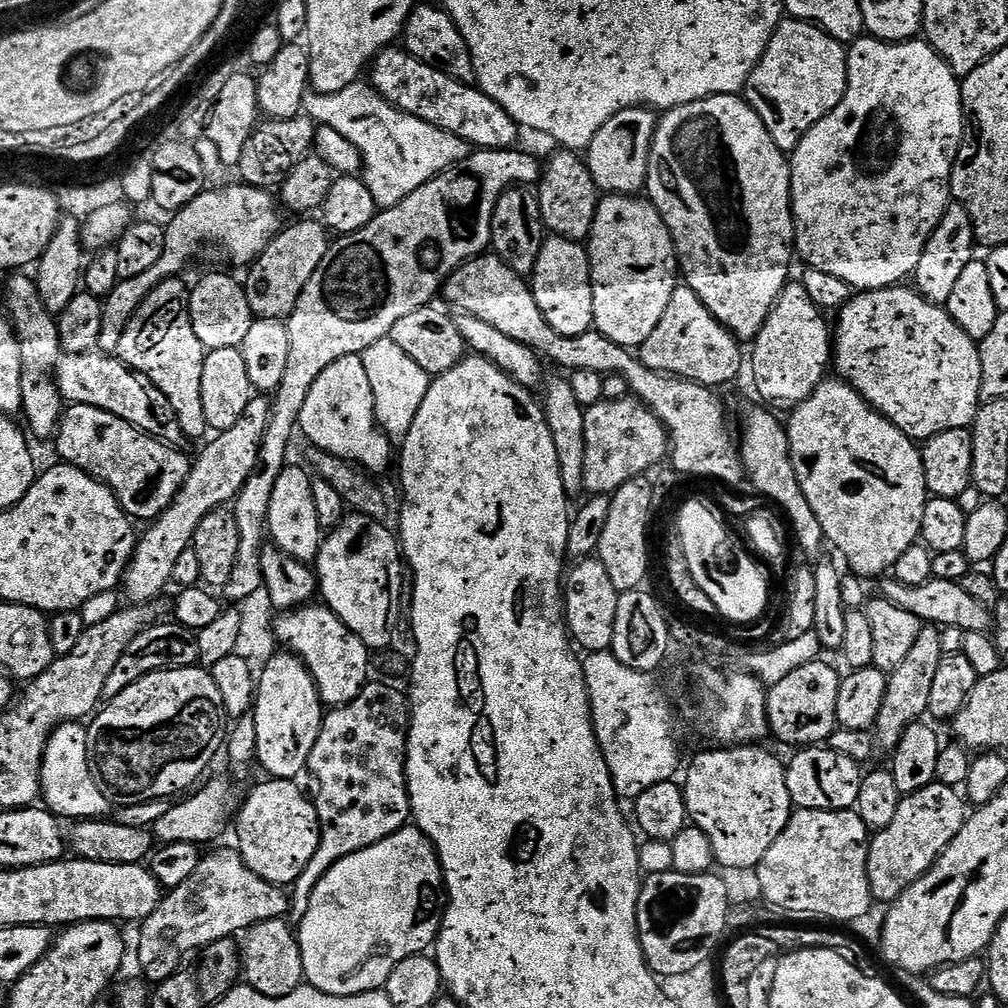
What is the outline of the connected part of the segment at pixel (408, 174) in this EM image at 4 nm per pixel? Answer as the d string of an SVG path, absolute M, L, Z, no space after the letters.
M368 82L351 84L334 94L313 91L304 97L303 111L309 112L317 120L315 122L317 125L338 130L338 134L342 134L342 138L350 138L350 142L354 142L354 146L358 146L358 150L364 158L362 179L377 205L380 206L391 206L402 202L415 188L422 187L429 180L428 155L440 156L444 166L459 165L470 155L469 145L465 144L463 140L458 139L454 134L444 132L438 126L430 126L430 122L422 122L422 118L414 118L398 108L393 108L391 102L382 99Z

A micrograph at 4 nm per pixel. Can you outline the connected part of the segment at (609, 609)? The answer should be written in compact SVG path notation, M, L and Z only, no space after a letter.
M599 558L573 563L567 569L566 579L562 584L564 619L568 626L568 635L577 649L584 648L585 653L606 652L611 649L620 594L614 582L610 582L610 574L606 574L606 566Z

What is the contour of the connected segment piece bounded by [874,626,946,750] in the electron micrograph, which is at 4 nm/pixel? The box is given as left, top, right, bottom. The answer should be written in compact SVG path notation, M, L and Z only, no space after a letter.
M936 626L921 627L917 641L903 659L902 664L890 673L886 686L886 698L882 710L876 719L874 729L875 739L887 750L894 750L902 738L905 730L911 724L917 723L929 711L930 694L934 685L935 674L938 673L939 664L945 658L941 629Z

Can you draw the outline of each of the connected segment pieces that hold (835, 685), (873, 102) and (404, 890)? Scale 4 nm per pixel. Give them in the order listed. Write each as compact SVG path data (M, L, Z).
M817 659L791 671L782 682L767 689L768 727L773 737L777 736L784 744L795 746L820 746L837 731L836 711L838 710L838 690L842 679L841 673L836 673L823 659Z
M861 38L855 44L848 48L848 89L842 98L842 102L833 112L826 118L822 118L808 131L802 138L802 142L798 142L796 151L791 153L790 163L792 166L792 220L796 223L796 238L794 241L795 251L805 261L803 262L809 268L817 268L822 270L822 274L834 274L834 278L842 278L842 282L849 284L853 290L863 290L865 292L873 292L879 288L895 288L903 285L904 280L915 273L918 266L918 258L922 258L922 250L926 246L926 242L930 238L930 234L938 226L938 222L942 218L942 214L948 209L950 197L952 194L952 167L954 162L961 155L960 143L964 140L964 120L966 124L966 113L964 111L964 103L960 97L961 81L954 75L952 68L929 46L927 42L920 38L913 38L903 42L889 42L886 40L877 40L875 38Z
M415 826L399 828L382 842L342 858L314 886L310 906L298 920L305 981L331 996L357 996L383 989L398 962L427 953L435 945L444 926L445 907L444 867L427 834Z

